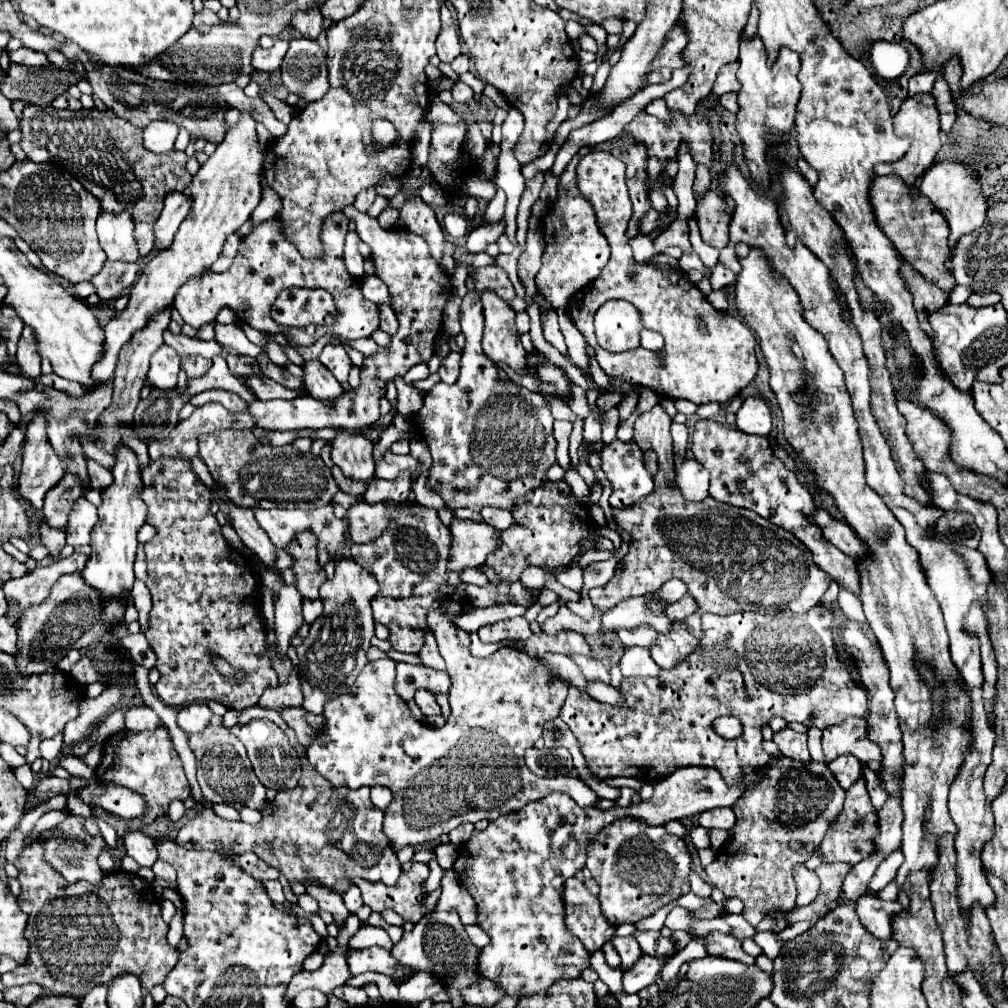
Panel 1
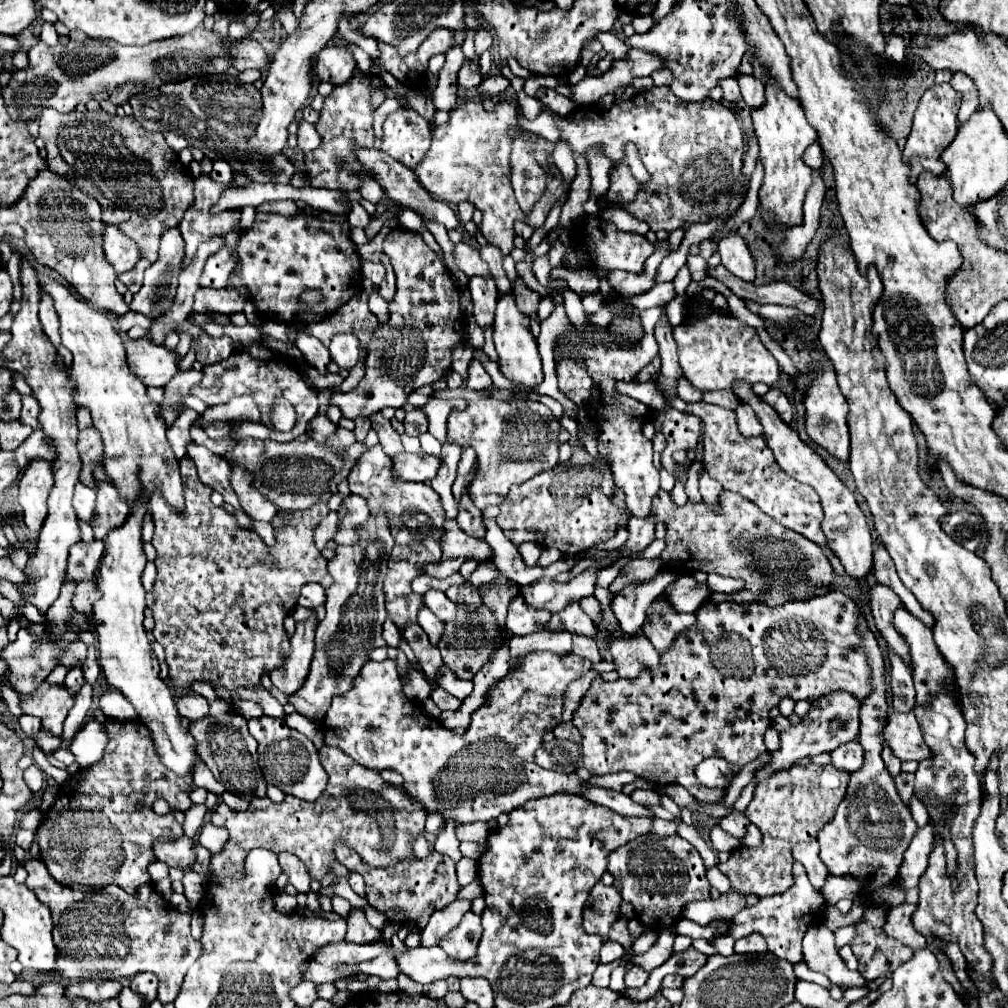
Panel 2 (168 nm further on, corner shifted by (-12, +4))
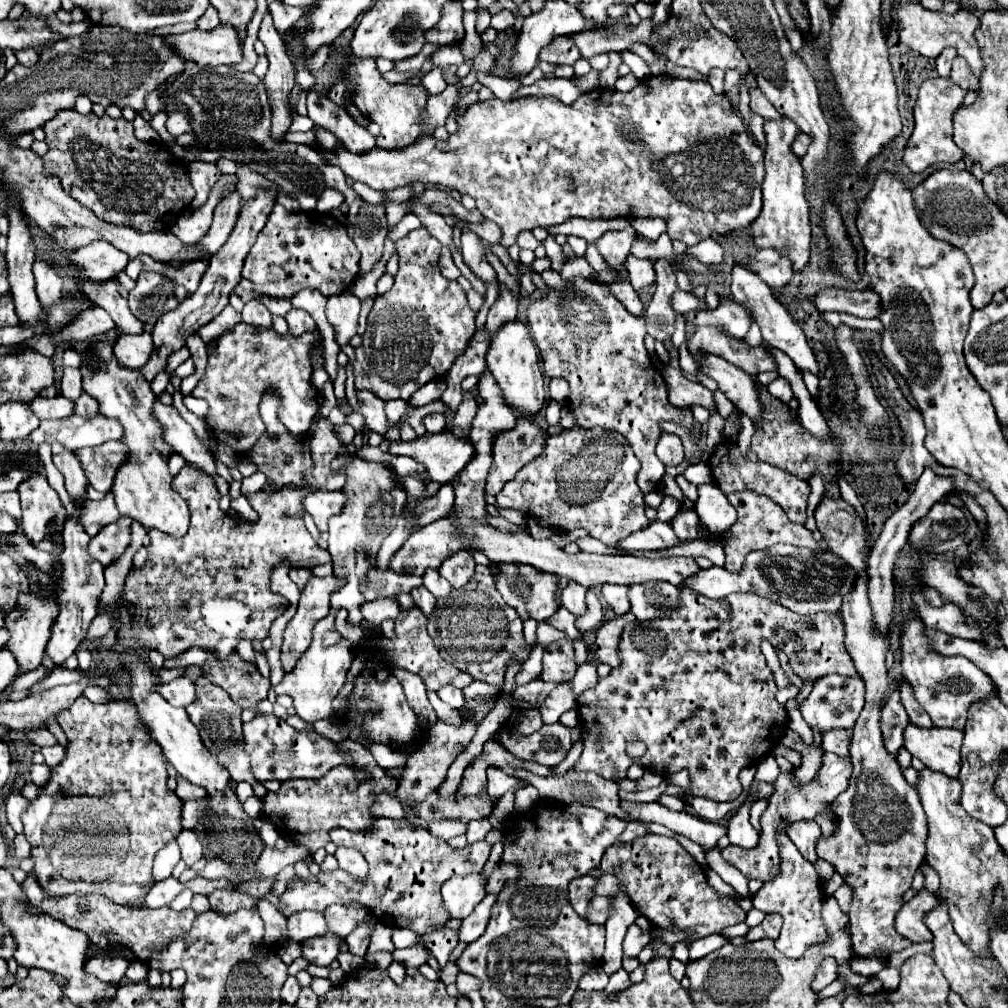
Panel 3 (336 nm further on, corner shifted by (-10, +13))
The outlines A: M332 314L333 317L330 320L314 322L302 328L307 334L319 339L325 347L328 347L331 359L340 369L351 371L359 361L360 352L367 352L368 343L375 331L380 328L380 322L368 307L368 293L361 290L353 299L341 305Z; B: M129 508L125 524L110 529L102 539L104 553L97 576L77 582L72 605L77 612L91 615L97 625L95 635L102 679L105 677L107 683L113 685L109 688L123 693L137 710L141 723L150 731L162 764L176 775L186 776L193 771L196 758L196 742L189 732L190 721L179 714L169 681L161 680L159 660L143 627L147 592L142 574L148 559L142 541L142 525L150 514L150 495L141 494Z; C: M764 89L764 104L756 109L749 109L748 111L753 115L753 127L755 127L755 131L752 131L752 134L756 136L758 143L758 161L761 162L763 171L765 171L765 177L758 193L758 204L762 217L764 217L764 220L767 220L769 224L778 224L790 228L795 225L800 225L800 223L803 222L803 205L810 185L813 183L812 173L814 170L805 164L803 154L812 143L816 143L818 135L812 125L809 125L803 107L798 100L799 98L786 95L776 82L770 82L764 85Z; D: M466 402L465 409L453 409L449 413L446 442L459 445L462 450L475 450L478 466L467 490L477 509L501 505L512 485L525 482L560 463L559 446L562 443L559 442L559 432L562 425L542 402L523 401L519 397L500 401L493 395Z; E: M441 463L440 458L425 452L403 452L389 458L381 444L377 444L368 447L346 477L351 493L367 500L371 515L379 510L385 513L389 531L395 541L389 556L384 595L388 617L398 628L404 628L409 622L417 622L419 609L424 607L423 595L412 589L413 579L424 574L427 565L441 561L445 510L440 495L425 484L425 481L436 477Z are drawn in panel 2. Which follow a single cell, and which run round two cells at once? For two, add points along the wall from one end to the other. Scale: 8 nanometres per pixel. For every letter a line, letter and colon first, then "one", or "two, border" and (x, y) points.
A: two, border (328, 346), (331, 338), (336, 333), (351, 332), (356, 337), (361, 350)
B: two, border (96, 578), (95, 587), (99, 591), (99, 595), (92, 603), (91, 614)
C: one
D: one
E: two, border (392, 458), (391, 472), (395, 476), (404, 480), (424, 482)

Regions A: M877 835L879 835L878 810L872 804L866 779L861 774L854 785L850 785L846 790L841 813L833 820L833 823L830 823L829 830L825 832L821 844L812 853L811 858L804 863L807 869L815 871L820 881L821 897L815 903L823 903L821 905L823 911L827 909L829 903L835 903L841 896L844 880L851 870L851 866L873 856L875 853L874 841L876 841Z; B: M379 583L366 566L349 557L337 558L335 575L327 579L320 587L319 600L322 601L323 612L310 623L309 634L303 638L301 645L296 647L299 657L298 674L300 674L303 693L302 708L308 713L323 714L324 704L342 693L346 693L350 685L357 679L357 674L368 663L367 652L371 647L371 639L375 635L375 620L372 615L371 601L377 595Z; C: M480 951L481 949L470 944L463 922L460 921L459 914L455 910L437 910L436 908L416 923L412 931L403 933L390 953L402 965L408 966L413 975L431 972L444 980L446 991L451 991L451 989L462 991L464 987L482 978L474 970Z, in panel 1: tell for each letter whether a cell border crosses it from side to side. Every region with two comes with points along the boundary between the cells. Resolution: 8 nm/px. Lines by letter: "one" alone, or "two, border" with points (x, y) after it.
A: two, border (852, 865), (839, 861), (822, 863), (814, 870)
B: one
C: one

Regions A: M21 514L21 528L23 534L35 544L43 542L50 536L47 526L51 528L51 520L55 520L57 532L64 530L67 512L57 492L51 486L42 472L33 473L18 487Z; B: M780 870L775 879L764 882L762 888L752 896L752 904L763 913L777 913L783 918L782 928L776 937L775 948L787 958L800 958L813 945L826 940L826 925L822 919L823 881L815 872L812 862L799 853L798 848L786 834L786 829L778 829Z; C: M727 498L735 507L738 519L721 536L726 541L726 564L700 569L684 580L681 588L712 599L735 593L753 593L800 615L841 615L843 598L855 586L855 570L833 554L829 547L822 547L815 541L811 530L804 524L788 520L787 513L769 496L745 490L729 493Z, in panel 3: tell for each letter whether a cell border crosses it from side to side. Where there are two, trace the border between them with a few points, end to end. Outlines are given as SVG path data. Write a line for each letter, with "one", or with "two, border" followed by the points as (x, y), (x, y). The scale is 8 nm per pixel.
A: one
B: one
C: two, border (821, 546), (814, 549), (780, 542), (761, 550), (751, 551), (737, 571), (724, 568)

